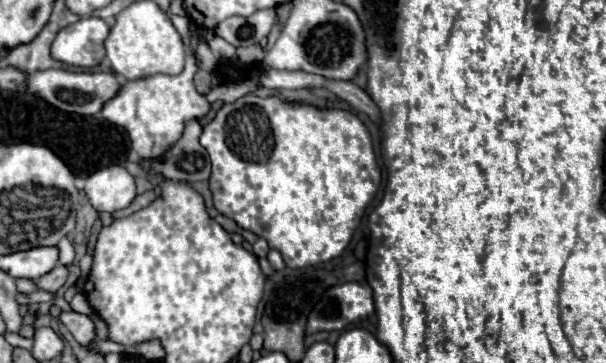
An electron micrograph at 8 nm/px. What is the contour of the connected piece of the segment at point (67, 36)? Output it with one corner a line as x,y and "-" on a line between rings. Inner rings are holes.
83,18
63,28
53,44
51,58
67,66
93,68
105,58
103,42
109,34
109,24
101,18

